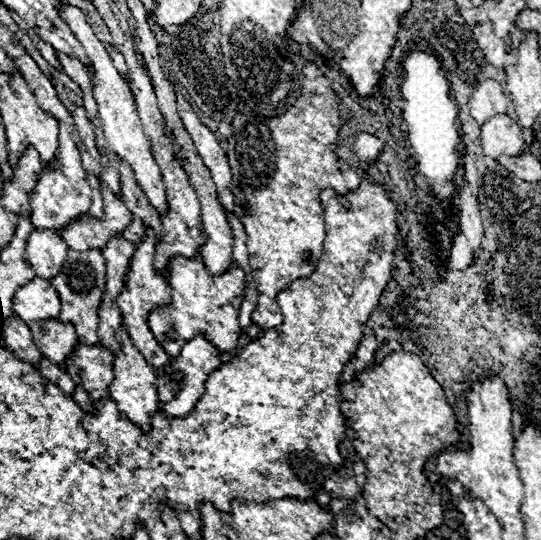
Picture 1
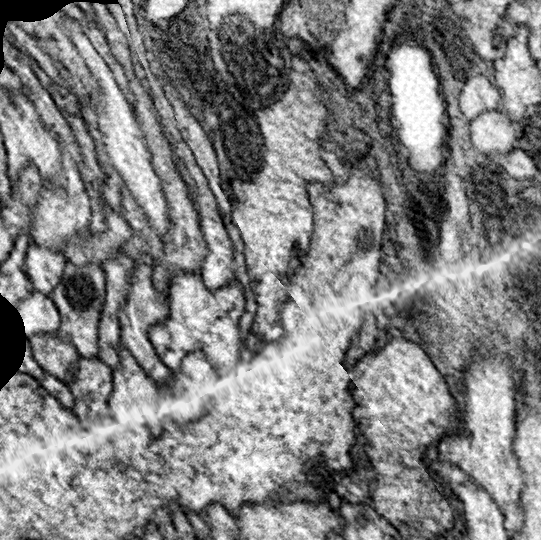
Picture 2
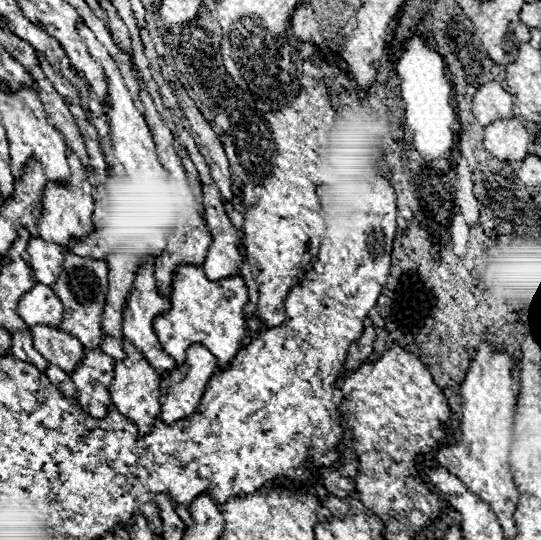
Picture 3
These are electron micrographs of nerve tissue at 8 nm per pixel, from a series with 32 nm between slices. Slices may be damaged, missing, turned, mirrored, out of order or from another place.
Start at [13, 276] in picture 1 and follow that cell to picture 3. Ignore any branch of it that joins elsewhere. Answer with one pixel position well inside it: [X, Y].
[0, 294]

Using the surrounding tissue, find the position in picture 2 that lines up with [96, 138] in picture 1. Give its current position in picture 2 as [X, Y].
[94, 149]

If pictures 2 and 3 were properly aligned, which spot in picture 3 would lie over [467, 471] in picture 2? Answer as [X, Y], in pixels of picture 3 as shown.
[465, 482]

